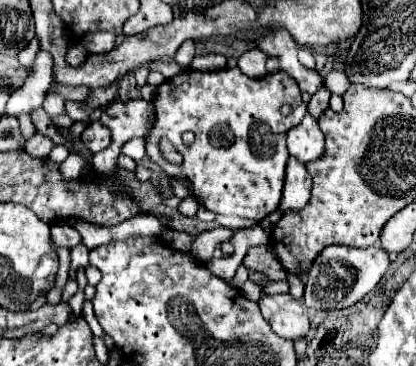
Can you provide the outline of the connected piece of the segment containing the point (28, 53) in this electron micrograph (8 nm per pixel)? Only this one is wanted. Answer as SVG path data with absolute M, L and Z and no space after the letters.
M35 37L35 39L31 39L31 45L29 47L25 47L19 55L17 55L17 59L21 61L21 65L23 67L29 67L31 63L33 63L33 57L35 57L35 53L37 51L41 51L41 45L39 45L39 37Z

